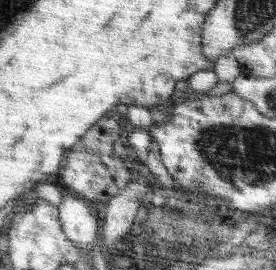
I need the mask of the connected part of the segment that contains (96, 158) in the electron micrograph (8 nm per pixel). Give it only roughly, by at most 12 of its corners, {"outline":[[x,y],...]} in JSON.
{"outline":[[100,118],[69,150],[61,182],[107,202],[131,180],[113,142],[121,126]]}

